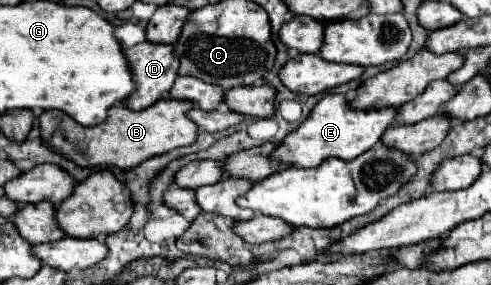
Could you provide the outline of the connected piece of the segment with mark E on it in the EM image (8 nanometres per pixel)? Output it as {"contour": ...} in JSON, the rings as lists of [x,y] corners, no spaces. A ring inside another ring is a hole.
{"contour":[[[327,94],[321,98],[307,120],[289,132],[279,146],[271,152],[271,158],[283,166],[299,166],[299,168],[313,168],[319,166],[327,158],[341,158],[351,160],[361,156],[363,152],[371,150],[377,142],[381,142],[383,132],[393,126],[395,108],[373,108],[373,110],[351,110],[349,100],[343,94]]]}

